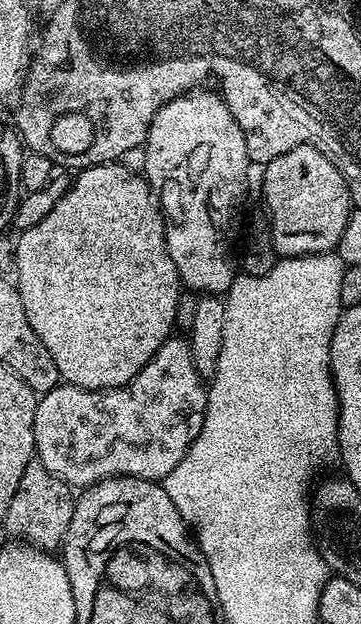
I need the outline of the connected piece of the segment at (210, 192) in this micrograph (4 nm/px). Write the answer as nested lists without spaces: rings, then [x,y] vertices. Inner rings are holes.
[[[209,90],[186,91],[178,99],[162,105],[159,113],[153,115],[149,136],[143,144],[143,174],[149,186],[159,196],[159,206],[166,222],[165,244],[171,261],[175,261],[175,269],[182,284],[202,296],[220,296],[228,291],[235,278],[235,267],[233,271],[229,264],[229,254],[233,251],[233,241],[239,233],[229,229],[229,215],[237,215],[243,209],[240,179],[251,168],[251,160],[243,129],[239,129],[239,121],[231,117],[231,109],[227,109],[220,94],[216,90]]]

